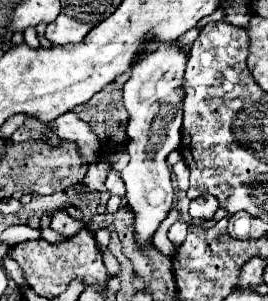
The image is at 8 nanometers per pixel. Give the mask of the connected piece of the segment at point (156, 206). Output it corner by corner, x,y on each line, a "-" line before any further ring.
158,42
156,50
138,52
132,62
132,74
124,84
124,108
128,110
128,140
130,154
128,166
120,172
126,184
126,202
136,214
136,242
146,244
152,240
158,224
168,216
174,188
170,182
170,168
166,156
180,148
182,130
182,100
184,100
184,68
188,54
178,42

